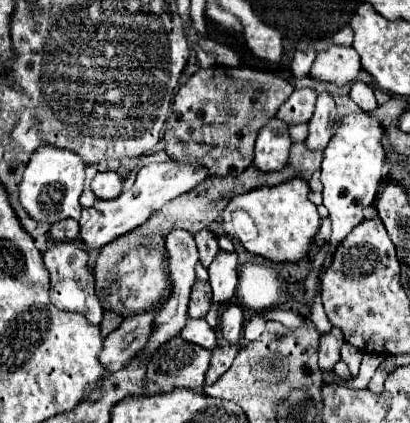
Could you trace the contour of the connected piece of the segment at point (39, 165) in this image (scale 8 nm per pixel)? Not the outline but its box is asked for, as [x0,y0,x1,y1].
[19,148,85,224]

